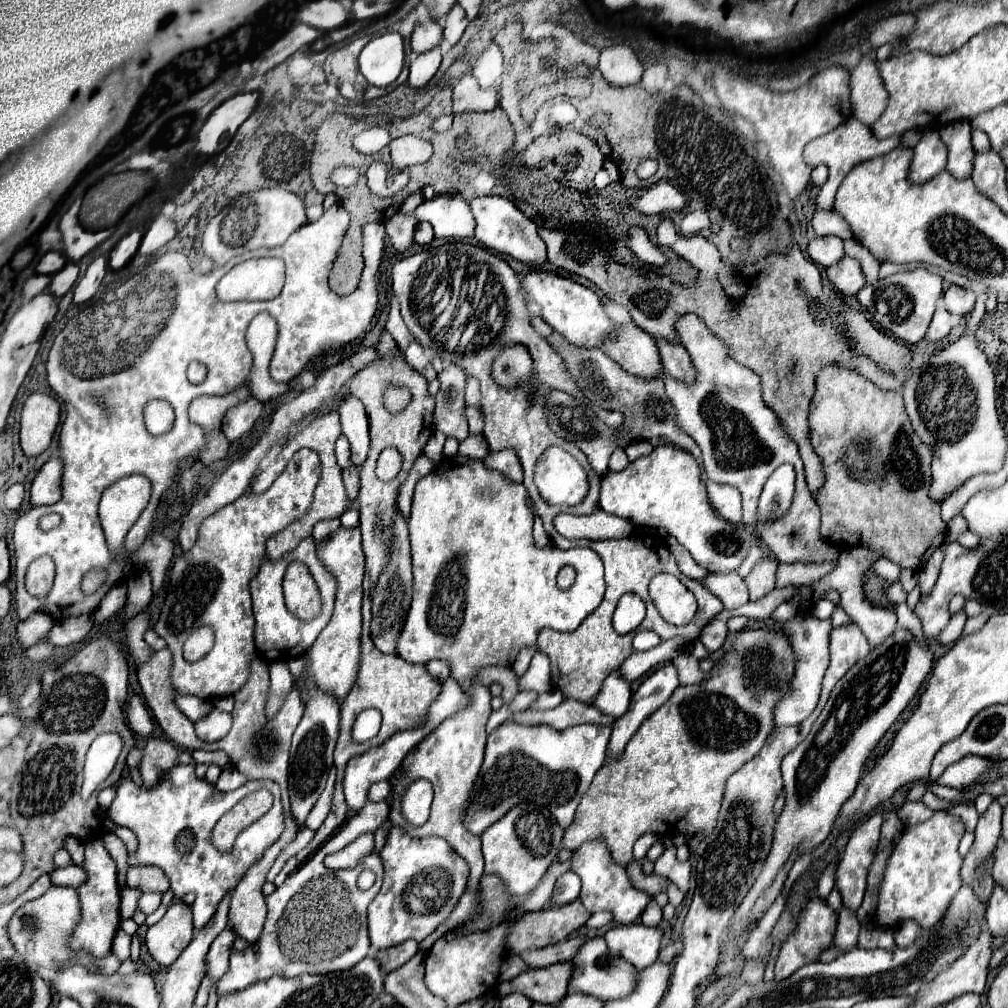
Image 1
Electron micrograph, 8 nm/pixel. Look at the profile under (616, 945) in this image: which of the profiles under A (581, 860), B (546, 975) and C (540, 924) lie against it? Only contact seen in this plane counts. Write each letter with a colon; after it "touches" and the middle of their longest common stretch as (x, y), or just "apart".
A: touches (629, 923)
B: apart
C: apart

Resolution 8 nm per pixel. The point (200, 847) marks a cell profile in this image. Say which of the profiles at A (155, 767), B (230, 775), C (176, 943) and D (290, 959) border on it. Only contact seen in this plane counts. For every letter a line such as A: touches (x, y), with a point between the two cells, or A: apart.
A: touches (161, 777)
B: touches (230, 790)
C: touches (192, 918)
D: apart

